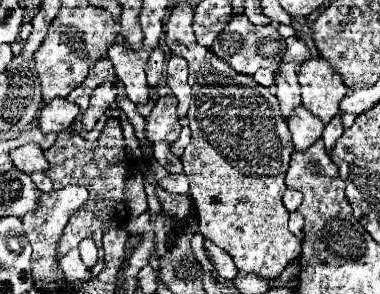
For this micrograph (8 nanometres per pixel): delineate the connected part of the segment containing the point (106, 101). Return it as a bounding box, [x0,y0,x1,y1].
[82,82,118,130]

